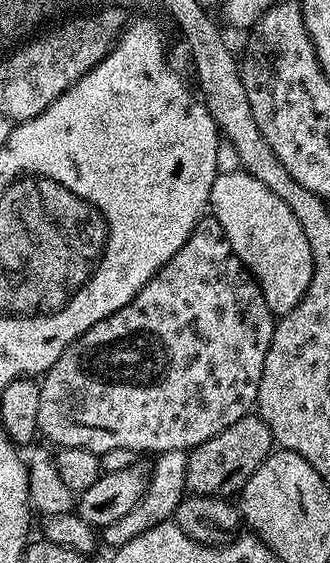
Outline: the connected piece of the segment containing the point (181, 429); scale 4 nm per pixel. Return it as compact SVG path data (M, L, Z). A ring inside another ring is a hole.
M212 217L200 219L191 237L187 237L183 249L179 249L179 253L175 253L175 257L171 257L167 265L157 270L155 277L147 281L143 289L139 289L139 293L130 303L123 305L123 309L111 313L111 317L91 325L91 329L87 329L87 333L80 335L65 350L63 357L59 357L59 361L55 361L55 365L51 365L51 369L40 376L41 392L39 393L37 430L42 436L46 435L51 442L57 443L58 448L74 447L98 453L109 449L129 449L136 453L143 453L143 451L188 452L194 447L203 445L203 441L223 433L223 429L235 425L235 421L239 421L256 408L259 381L263 377L263 361L267 361L267 349L271 349L274 322L273 310L267 305L261 286L231 249L231 241L227 241L223 233L223 225L219 225L219 221Z

